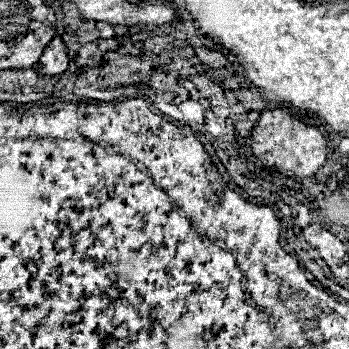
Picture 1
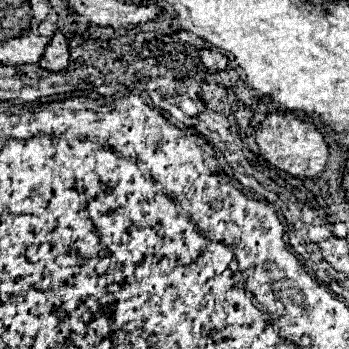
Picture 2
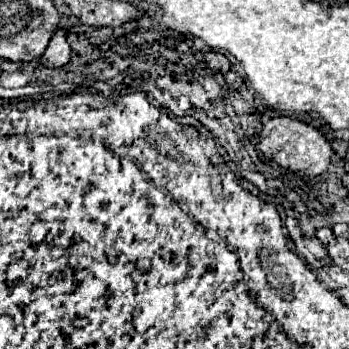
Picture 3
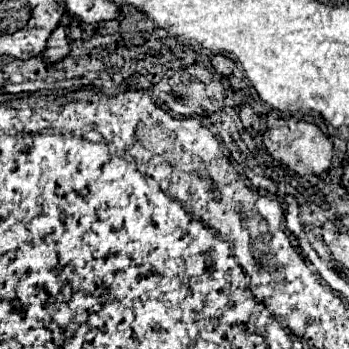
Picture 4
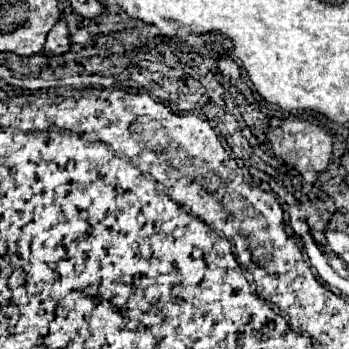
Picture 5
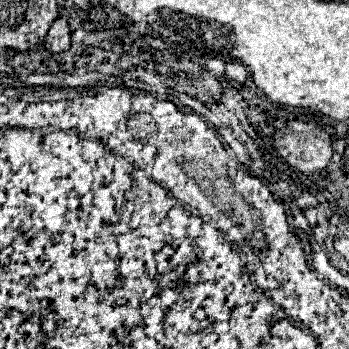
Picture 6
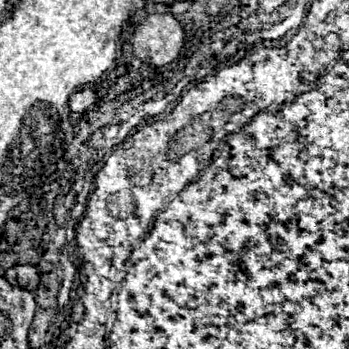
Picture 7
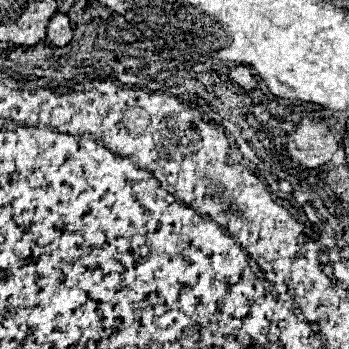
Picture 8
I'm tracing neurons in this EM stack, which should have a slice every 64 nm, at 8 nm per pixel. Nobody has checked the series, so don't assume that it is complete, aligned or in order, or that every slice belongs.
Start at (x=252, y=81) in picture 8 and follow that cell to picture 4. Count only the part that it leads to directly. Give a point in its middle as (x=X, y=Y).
(x=226, y=66)

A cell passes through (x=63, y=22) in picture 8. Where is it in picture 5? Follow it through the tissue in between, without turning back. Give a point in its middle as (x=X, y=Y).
(x=58, y=41)

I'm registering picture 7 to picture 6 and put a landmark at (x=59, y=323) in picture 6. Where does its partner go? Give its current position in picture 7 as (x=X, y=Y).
(x=311, y=304)

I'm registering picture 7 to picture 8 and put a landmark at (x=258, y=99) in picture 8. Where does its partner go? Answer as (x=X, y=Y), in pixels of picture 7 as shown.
(x=107, y=84)

